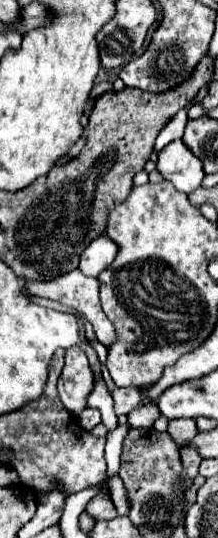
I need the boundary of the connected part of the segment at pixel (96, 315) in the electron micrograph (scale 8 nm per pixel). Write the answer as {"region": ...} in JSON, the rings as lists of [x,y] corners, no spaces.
{"region":[[[74,269],[66,275],[60,275],[52,281],[36,281],[26,283],[28,291],[36,297],[46,297],[58,301],[62,305],[78,309],[94,327],[96,337],[102,345],[112,345],[116,341],[116,331],[112,321],[104,315],[98,299],[98,279],[86,277],[80,269]]]}

